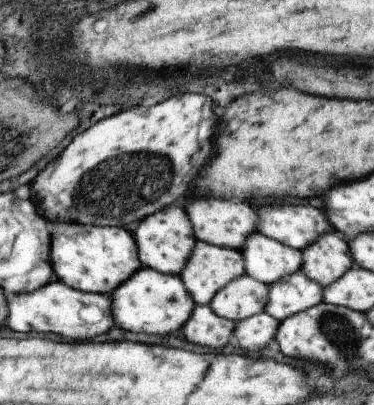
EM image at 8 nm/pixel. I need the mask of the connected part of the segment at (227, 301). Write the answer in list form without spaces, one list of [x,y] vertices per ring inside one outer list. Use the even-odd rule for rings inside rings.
[[[243,275],[217,292],[209,306],[220,317],[237,322],[266,310],[269,289],[265,283]]]

